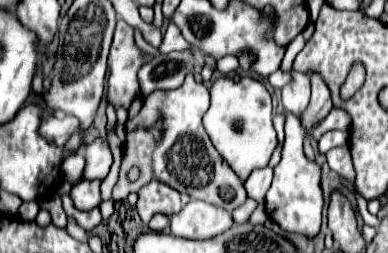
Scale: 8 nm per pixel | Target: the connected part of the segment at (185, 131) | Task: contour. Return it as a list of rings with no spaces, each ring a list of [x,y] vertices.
[[[188,73],[186,81],[178,89],[150,93],[144,99],[142,111],[138,113],[138,117],[128,121],[126,129],[132,131],[136,125],[154,125],[158,121],[158,115],[162,115],[166,125],[164,137],[152,153],[154,159],[152,167],[156,179],[168,183],[170,187],[176,187],[180,193],[186,193],[192,199],[200,199],[216,207],[222,207],[226,211],[232,211],[246,201],[246,191],[244,191],[244,183],[238,179],[236,173],[232,173],[232,169],[214,149],[212,141],[204,131],[202,115],[206,113],[208,105],[210,105],[210,93],[206,85],[196,83],[194,75]]]

